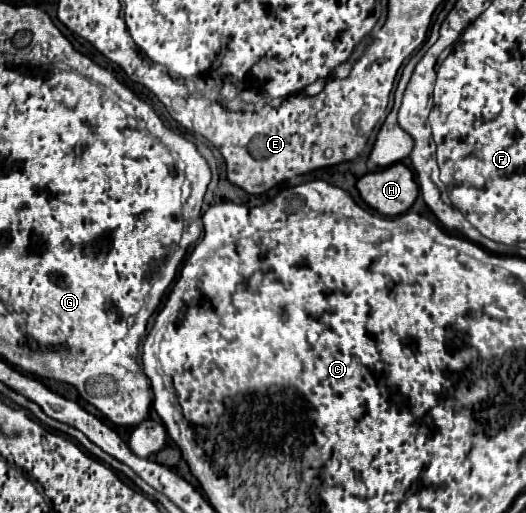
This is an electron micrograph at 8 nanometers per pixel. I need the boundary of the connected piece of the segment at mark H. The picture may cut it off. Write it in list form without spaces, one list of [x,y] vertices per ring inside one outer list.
[[[403,163],[363,175],[357,181],[357,189],[369,207],[389,217],[405,213],[419,195],[413,173]]]

